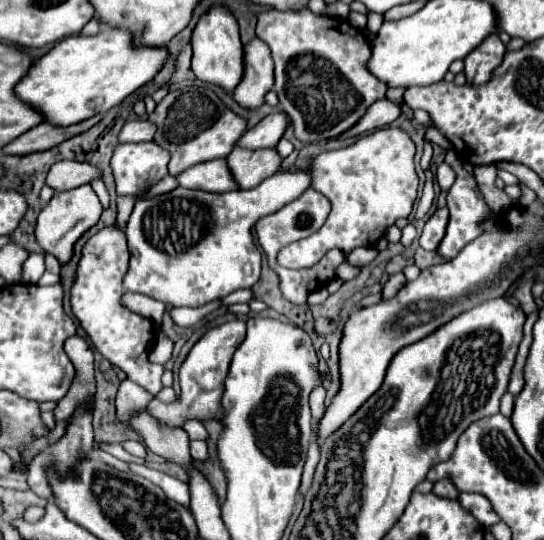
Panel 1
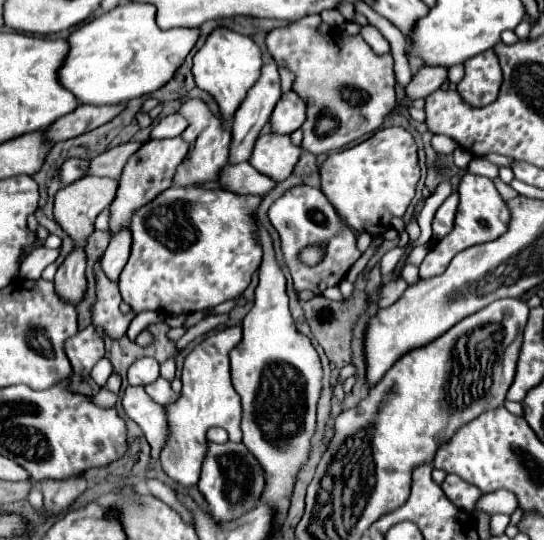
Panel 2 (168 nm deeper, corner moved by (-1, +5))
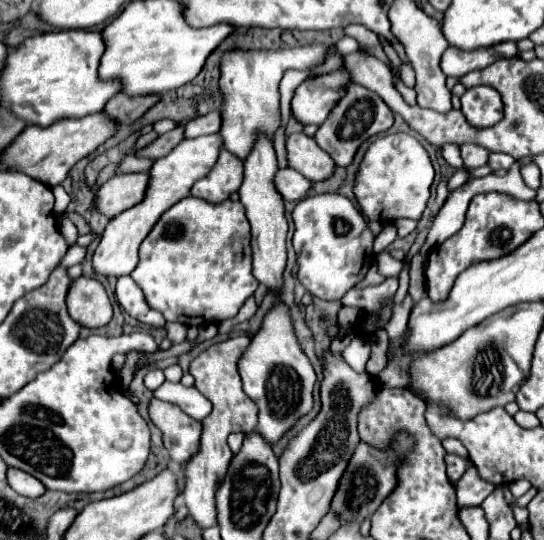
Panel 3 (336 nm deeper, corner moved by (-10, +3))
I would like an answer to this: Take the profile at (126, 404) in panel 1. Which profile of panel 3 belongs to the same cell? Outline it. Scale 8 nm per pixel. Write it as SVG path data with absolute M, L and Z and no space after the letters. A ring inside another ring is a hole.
M158 398L150 400L148 414L150 420L162 432L162 440L166 450L170 452L170 460L186 464L188 458L196 454L200 448L200 432L202 432L200 422L192 420L176 404L160 402Z

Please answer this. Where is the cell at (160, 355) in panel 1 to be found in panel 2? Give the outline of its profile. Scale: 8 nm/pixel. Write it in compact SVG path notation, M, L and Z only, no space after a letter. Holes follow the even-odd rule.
M139 358L131 364L127 378L129 378L129 384L147 386L155 378L159 378L159 362L155 358Z

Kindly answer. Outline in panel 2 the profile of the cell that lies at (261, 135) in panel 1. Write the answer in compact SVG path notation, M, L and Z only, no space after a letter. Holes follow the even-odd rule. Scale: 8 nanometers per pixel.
M291 90L283 94L271 114L271 128L275 134L291 134L305 122L305 102Z

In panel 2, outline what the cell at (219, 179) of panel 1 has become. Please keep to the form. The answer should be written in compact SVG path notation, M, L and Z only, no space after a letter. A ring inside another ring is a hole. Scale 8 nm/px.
M235 164L225 166L219 176L219 184L225 190L237 192L237 194L253 194L253 196L267 196L275 188L275 180L267 178L265 174L259 174L251 164Z

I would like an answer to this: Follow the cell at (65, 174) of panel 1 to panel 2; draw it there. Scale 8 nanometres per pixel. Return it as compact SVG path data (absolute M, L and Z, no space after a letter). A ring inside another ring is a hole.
M127 142L127 144L119 144L115 148L103 152L99 158L91 160L89 174L91 176L119 178L123 172L123 166L131 158L131 154L135 154L139 150L139 146L143 146L143 142Z

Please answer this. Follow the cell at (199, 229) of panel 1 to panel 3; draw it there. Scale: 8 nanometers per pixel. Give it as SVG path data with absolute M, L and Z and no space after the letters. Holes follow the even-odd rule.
M186 196L160 216L142 242L138 266L130 276L142 288L148 306L162 312L166 320L180 320L188 326L220 322L236 316L244 300L250 298L258 286L258 280L252 274L250 238L250 224L240 202L224 200L220 204L210 204L208 200Z

